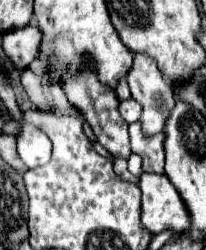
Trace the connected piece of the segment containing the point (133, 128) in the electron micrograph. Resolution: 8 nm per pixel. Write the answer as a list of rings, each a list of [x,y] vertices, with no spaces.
[[[139,122],[128,126],[131,151],[145,159],[145,171],[147,173],[159,173],[161,175],[163,165],[165,165],[165,147],[163,147],[165,133],[155,135],[155,137],[147,137],[141,130]]]

